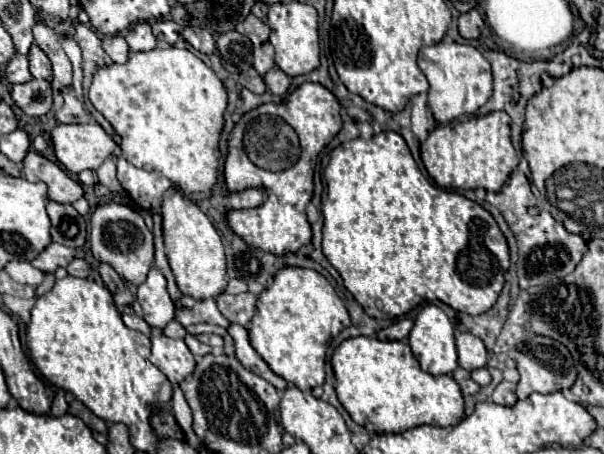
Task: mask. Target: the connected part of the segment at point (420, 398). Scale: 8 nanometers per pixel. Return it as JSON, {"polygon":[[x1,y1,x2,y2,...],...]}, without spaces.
{"polygon":[[354,337,342,341,332,355,336,393,352,421,368,433,408,431,410,427,450,427,464,417,464,399,452,375,430,375,418,365,406,341]]}

